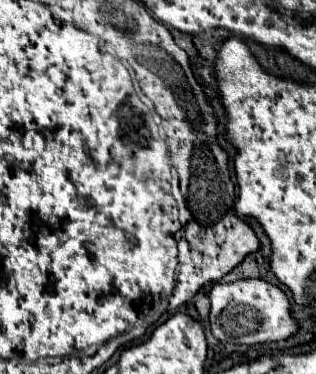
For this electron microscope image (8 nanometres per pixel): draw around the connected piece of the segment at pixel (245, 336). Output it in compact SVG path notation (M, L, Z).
M242 278L228 284L216 282L210 290L210 326L212 334L222 342L232 344L262 344L262 342L282 342L294 336L300 328L298 320L292 316L290 300L284 290L262 278Z

